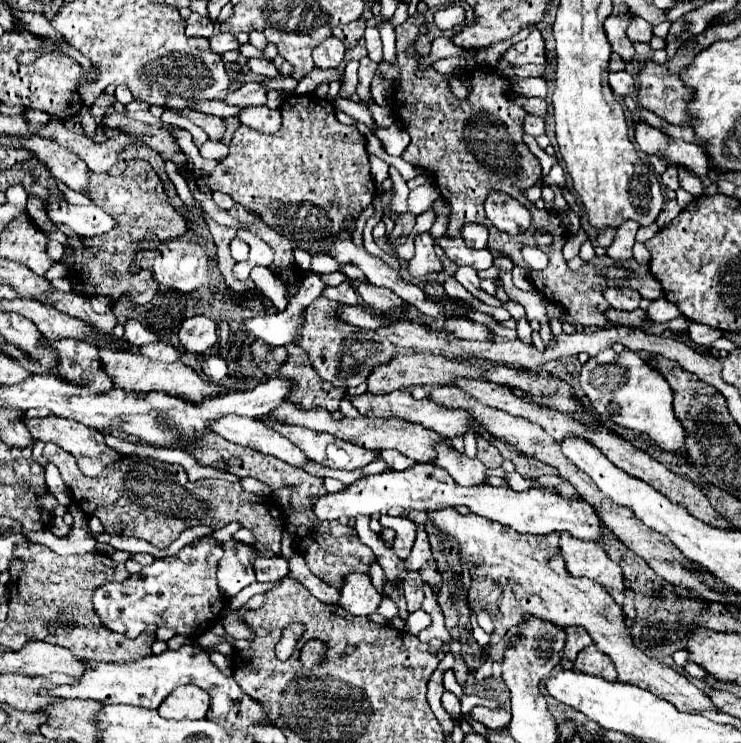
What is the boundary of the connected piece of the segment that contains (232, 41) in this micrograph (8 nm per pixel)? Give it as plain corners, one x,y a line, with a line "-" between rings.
216,33
208,39
208,43
210,43
210,49
218,55
222,55
226,51
232,51
232,49
238,49
238,41
232,33

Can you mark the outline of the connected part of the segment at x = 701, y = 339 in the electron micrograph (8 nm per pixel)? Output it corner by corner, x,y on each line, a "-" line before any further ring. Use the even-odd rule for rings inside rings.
690,323
688,333
690,333
692,341
698,345
712,345
716,339
720,339
724,335
720,329
714,329
714,327
702,325
702,323

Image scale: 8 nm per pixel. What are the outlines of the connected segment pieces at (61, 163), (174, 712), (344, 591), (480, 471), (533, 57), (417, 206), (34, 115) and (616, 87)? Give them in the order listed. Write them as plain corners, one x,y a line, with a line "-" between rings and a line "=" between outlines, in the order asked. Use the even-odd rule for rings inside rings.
40,137
18,139
18,147
28,147
38,161
46,163
46,167
58,181
68,185
72,191
86,195
90,185
90,169
88,165
84,165
84,161
76,159
72,151
64,151
64,147
56,147
56,143
50,143
50,139
=
188,685
178,687
168,699
158,707
160,717
184,721
184,719
204,719
210,707
210,697
204,689
=
348,573
344,575
344,585
340,589
340,607
352,615
372,615
384,595
376,591
368,573
=
436,443
434,451
436,451
436,465
444,467
456,483
460,485
476,485
476,483
484,483
486,479
486,467
478,461
468,457
466,453
460,453
454,447
448,447
450,443
=
534,27
532,33
528,35
528,39
514,43
504,53
504,59
514,67
520,67
526,63
542,63
544,65
546,63
546,49
544,49
544,39
542,39
540,31
=
430,177
430,179
426,179
426,183
422,187
418,187
416,191
410,191
408,211
414,213
414,215
420,215
420,213
424,213
426,209
432,207
436,197
438,197
436,183
434,183
434,177
=
26,111
24,115
26,115
26,119
30,121
30,131
32,131
32,133
36,133
36,129
38,129
40,125
44,125
44,123
50,121
50,115
46,115
46,113
42,113
42,111
=
618,71
618,73
610,73
610,87
614,91
614,95
618,97
634,97
636,95
636,83
634,77
628,71

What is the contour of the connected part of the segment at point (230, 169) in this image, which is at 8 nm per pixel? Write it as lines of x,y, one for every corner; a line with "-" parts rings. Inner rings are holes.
314,93
288,95
280,113
282,129
276,135
260,135
240,125
228,157
204,181
212,191
228,193
296,245
336,239
346,231
346,219
356,219
376,197
366,139
354,125
342,125
336,119
330,99

